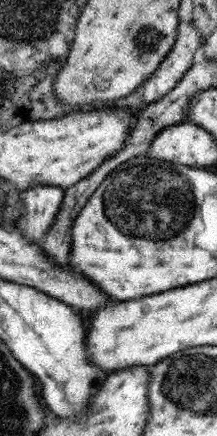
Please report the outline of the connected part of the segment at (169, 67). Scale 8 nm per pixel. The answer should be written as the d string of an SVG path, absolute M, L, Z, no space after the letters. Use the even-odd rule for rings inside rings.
M181 21L181 34L177 34L177 42L162 64L141 86L143 91L142 99L144 104L165 96L167 92L173 90L181 77L192 65L195 52L201 47L201 36L192 22Z

